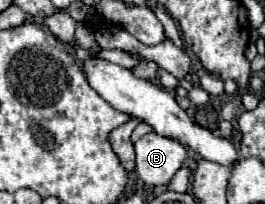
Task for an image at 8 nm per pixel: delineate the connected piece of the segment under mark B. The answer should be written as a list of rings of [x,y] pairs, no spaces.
[[[158,133],[144,135],[136,145],[136,173],[138,177],[150,185],[166,185],[174,173],[184,165],[186,147],[180,141],[162,137]]]

